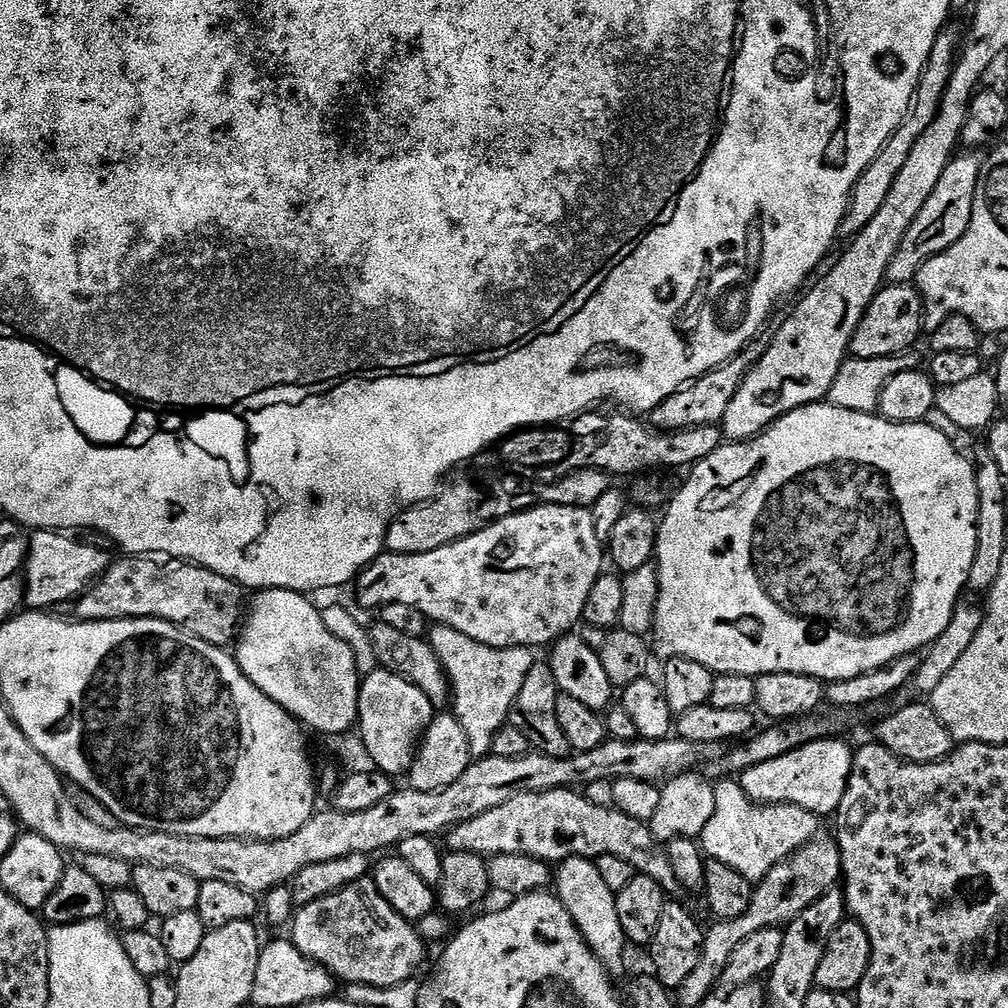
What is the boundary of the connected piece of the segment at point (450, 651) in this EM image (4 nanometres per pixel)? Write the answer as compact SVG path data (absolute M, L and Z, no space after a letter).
M445 624L429 627L426 639L432 647L444 672L448 675L450 689L450 712L466 730L466 742L473 757L483 758L492 750L494 734L502 725L509 723L514 698L518 698L518 690L530 674L530 666L534 662L532 648L495 648L482 642L474 642L474 638L466 638L466 634L458 634Z

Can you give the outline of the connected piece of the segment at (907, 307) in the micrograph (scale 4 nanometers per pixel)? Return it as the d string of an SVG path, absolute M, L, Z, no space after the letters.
M888 284L881 287L854 330L851 355L855 358L886 358L907 353L911 349L908 347L922 333L922 323L923 305L919 292L912 284Z

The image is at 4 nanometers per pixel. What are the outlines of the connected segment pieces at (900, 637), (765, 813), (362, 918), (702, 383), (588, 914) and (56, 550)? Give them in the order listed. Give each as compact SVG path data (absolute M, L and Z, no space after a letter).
M817 402L808 404L805 408L795 408L793 412L787 412L784 416L779 416L773 424L768 425L763 432L751 440L741 440L739 442L724 442L714 450L704 460L691 465L687 473L688 481L676 492L676 497L668 504L668 509L664 512L664 520L659 521L656 529L656 554L654 563L656 574L660 579L660 589L658 590L658 600L656 602L656 613L654 615L654 637L658 643L664 647L665 657L675 658L681 656L687 660L698 662L706 666L713 672L719 674L742 674L753 678L762 674L774 674L775 672L789 672L790 674L806 674L825 682L834 680L845 680L846 678L858 678L858 674L866 674L894 662L911 652L919 653L927 649L929 644L933 644L950 626L952 612L956 609L958 601L961 599L960 591L965 591L968 582L968 571L974 560L974 550L978 542L976 533L976 523L978 522L978 486L976 485L976 469L971 459L967 460L954 443L954 440L942 434L939 430L934 430L930 424L899 424L893 420L886 420L879 414L870 412L855 412L854 410L842 410L838 406L827 402Z
M721 779L715 789L714 814L710 814L699 843L705 857L738 870L747 880L760 881L774 865L787 860L821 831L821 817L810 810L793 804L758 804L740 789L735 779Z
M365 878L330 894L326 898L318 898L318 902L310 902L305 908L299 909L290 921L290 939L292 945L306 958L315 964L321 964L332 973L337 981L344 980L345 985L365 984L389 988L413 979L424 960L425 937L415 932L413 921L402 918L382 894L378 894L378 886Z
M745 346L734 358L674 390L670 398L658 402L658 406L654 406L651 412L647 413L647 423L659 432L681 432L687 428L711 428L719 425L723 421L726 406L730 404L730 398L738 392L744 375L760 361L761 349L752 347Z
M572 856L569 860L559 861L554 868L554 892L559 896L562 906L566 906L574 926L578 926L586 946L590 946L605 971L609 974L622 971L626 941L622 926L618 923L616 893L610 890L610 886L606 886L602 874L598 874L595 860Z
M36 530L28 542L26 587L23 603L32 610L52 610L55 604L75 601L87 592L108 568L110 556L99 552L92 544L75 540L75 535L60 530Z

